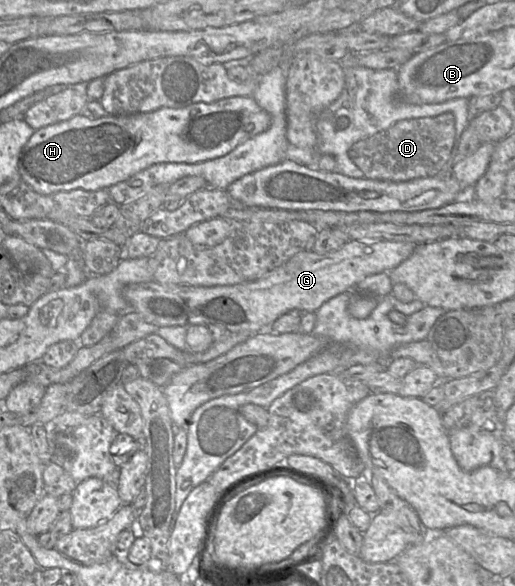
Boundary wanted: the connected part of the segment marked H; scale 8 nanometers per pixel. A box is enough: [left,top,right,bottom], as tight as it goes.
[19,96,271,195]

